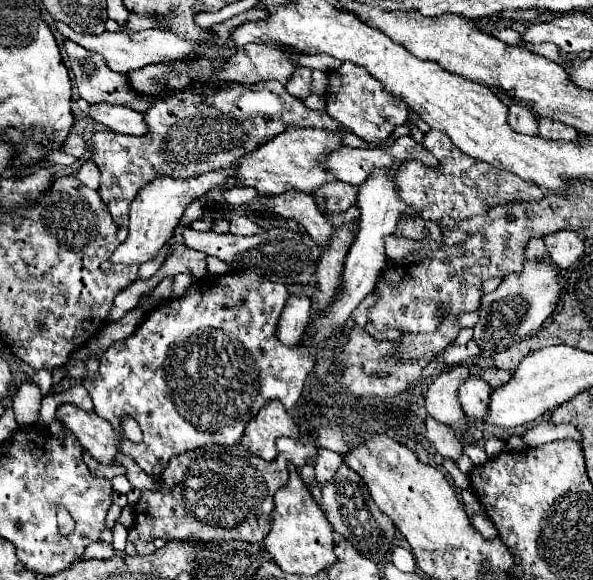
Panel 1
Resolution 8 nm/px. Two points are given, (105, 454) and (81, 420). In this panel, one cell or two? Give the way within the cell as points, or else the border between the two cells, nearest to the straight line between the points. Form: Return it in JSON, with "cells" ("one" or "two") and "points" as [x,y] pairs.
{"cells":"one","points":[[86,439]]}

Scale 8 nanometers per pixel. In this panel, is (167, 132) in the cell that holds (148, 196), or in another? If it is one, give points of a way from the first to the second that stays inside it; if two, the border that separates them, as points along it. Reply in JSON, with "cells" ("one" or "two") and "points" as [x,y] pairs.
{"cells":"two","points":[[130,204],[135,200],[135,197],[138,197],[139,191],[143,187],[155,182],[157,177],[167,176],[174,179]]}

